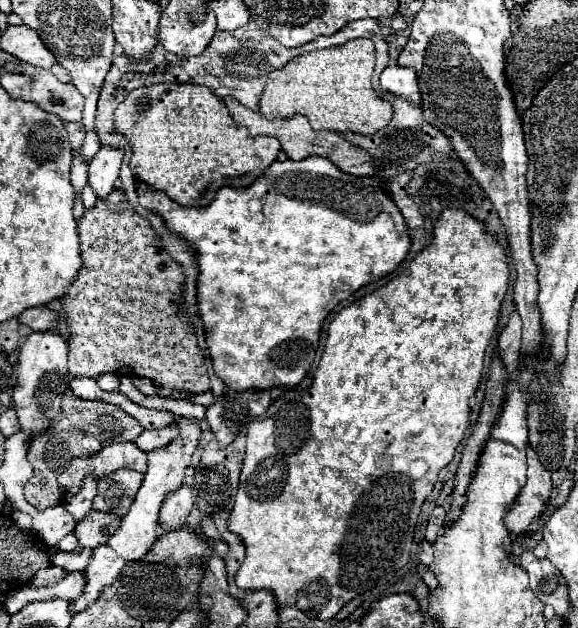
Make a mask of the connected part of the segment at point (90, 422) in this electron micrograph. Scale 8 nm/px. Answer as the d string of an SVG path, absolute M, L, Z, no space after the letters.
M68 387L62 399L62 413L52 421L52 427L44 435L34 437L30 441L28 461L34 467L34 477L24 487L26 501L34 505L38 511L60 505L62 497L60 497L56 479L60 475L60 469L64 469L72 457L88 457L112 443L136 441L142 431L144 431L142 425L134 417L130 417L126 411L122 411L118 405L76 397L72 389Z

